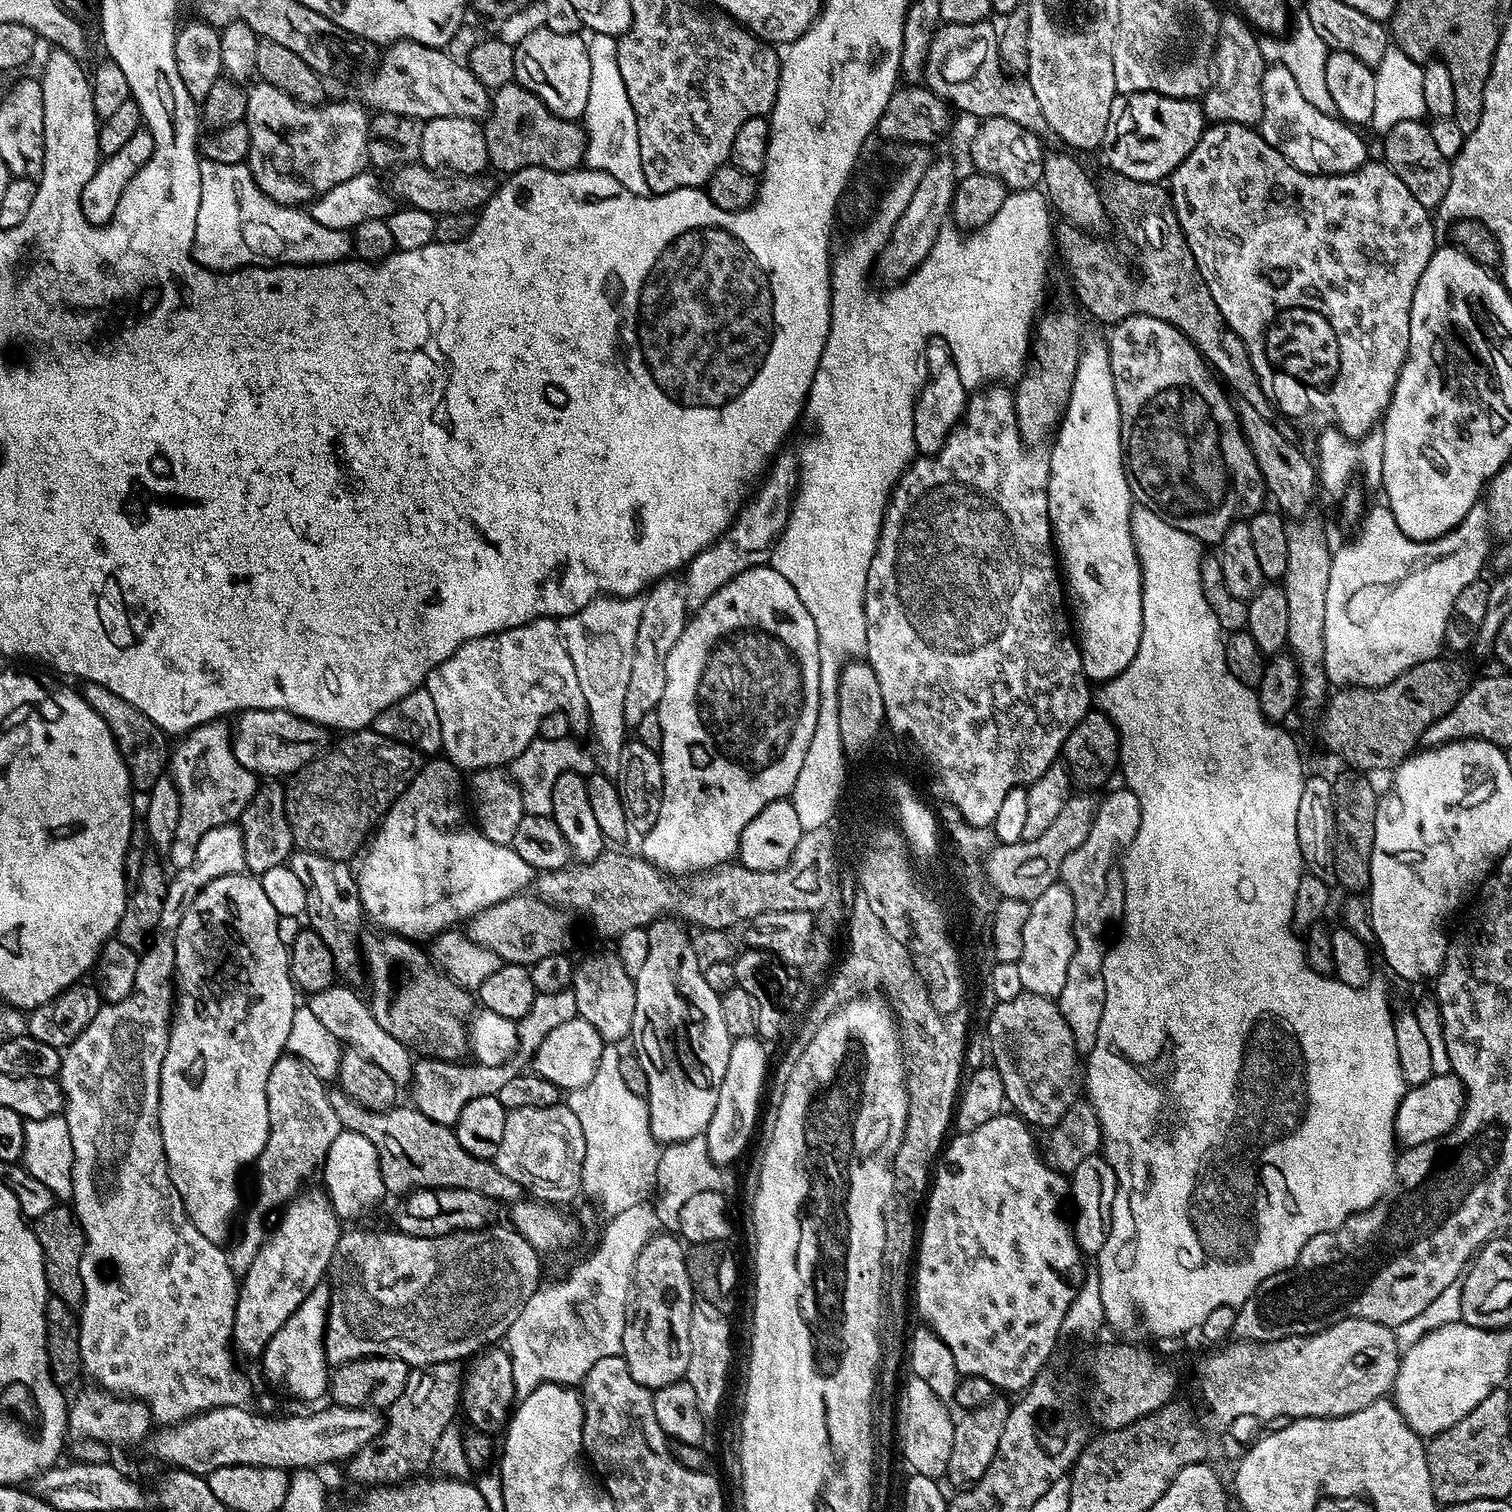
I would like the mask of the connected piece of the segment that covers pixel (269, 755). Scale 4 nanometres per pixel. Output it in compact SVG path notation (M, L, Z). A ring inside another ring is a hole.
M255 708L249 712L239 713L240 720L234 724L232 749L238 762L246 770L255 772L264 778L291 777L305 768L311 760L329 751L329 729L310 722L306 718L298 718L286 710L262 710Z

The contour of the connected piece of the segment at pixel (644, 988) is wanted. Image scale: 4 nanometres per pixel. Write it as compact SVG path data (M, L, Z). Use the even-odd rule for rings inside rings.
M661 918L648 925L647 929L650 950L646 954L646 962L642 962L642 970L634 973L636 997L630 1036L632 1040L640 1040L640 1048L644 1051L640 1051L638 1059L644 1071L643 1079L648 1082L646 1099L652 1139L665 1146L707 1132L714 1106L718 1106L722 1078L726 1078L734 1037L726 1030L726 1021L722 1018L721 993L710 990L710 985L706 983L704 968L696 957L696 946L689 929L675 918Z

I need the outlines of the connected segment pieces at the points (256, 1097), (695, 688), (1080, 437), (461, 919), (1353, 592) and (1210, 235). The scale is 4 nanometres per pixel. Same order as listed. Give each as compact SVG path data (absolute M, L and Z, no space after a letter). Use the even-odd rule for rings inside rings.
M225 878L223 880L215 880L210 882L210 886L206 886L198 894L198 898L194 898L194 902L190 906L190 910L186 914L182 914L182 922L176 931L176 953L174 954L174 962L176 963L176 975L174 977L174 1011L172 1014L172 1026L168 1029L168 1045L166 1046L166 1058L162 1058L162 1074L160 1075L160 1133L162 1134L162 1146L166 1154L166 1162L168 1163L168 1173L170 1174L170 1182L174 1182L174 1190L178 1190L178 1194L184 1203L186 1214L190 1218L190 1222L194 1222L194 1226L198 1226L198 1234L202 1234L202 1238L206 1238L210 1242L218 1245L225 1243L224 1239L228 1236L228 1231L232 1228L232 1219L236 1216L236 1207L240 1204L240 1171L244 1167L251 1165L262 1154L262 1150L266 1146L266 1138L270 1134L270 1110L266 1106L266 1082L270 1078L270 1070L274 1070L274 1062L278 1062L280 1056L285 1055L288 1039L290 1038L290 1022L294 1022L294 1010L298 1006L298 989L292 982L290 974L290 948L284 945L278 938L278 922L280 915L274 910L274 905L266 898L261 881L256 878L248 878L252 880L244 880L245 878Z
M761 566L742 570L722 590L710 594L706 602L695 609L688 617L688 625L682 630L682 638L674 642L674 650L670 650L670 658L666 658L666 691L662 694L660 707L656 709L662 722L662 746L660 761L662 762L662 778L664 779L664 797L662 810L658 810L658 822L643 833L644 840L638 848L643 856L656 868L676 878L687 878L697 872L707 872L709 868L717 868L720 864L729 863L739 853L740 835L746 830L746 822L754 818L754 814L762 811L767 804L775 800L791 797L794 778L798 778L798 770L802 770L802 758L806 758L806 750L810 746L810 738L814 738L814 722L818 722L818 706L820 705L820 683L818 682L818 630L814 630L814 618L802 606L802 598L798 598L798 590L778 574L771 566Z
M1103 335L1083 337L1068 405L1051 444L1052 452L1047 453L1048 521L1052 523L1082 666L1089 681L1113 680L1138 654L1144 625L1144 572L1132 537L1134 501L1120 441L1118 394L1110 370L1108 341Z
M447 758L429 759L424 767L421 768L420 773L412 779L406 791L403 792L403 794L394 801L392 807L384 813L382 823L375 829L374 835L370 840L370 847L363 853L363 856L365 855L364 861L361 862L360 868L358 867L358 871L356 872L356 885L358 886L360 901L364 907L365 917L367 917L371 923L373 920L373 922L380 927L377 929L383 930L385 933L393 936L404 936L413 942L424 942L433 936L440 935L441 932L447 932L455 929L457 926L463 925L465 922L471 920L474 914L486 910L498 902L508 900L511 896L521 895L521 893L527 889L524 887L526 887L527 884L529 887L529 885L533 883L534 869L522 858L518 858L516 851L509 845L490 842L490 838L486 838L486 834L482 834L480 829L477 828L475 823L470 819L465 805L464 808L460 805L460 776L462 776L461 769L457 768L451 760Z
M1386 506L1380 508L1369 507L1358 528L1360 533L1353 538L1352 544L1344 544L1332 553L1332 565L1330 566L1330 586L1326 586L1326 618L1324 619L1324 669L1328 675L1329 685L1351 686L1354 688L1381 688L1394 678L1398 678L1406 670L1418 666L1423 660L1434 660L1441 655L1445 647L1444 635L1446 634L1446 618L1450 618L1450 606L1454 606L1454 598L1462 591L1462 586L1481 579L1484 568L1484 559L1488 556L1488 540L1490 541L1490 529L1488 520L1466 520L1458 527L1451 528L1446 534L1442 534L1433 540L1411 540L1398 530L1398 522L1394 522L1394 514Z
M1219 122L1209 123L1205 127L1204 133L1200 135L1199 142L1194 146L1194 150L1190 150L1188 157L1174 169L1170 177L1170 195L1172 197L1172 205L1176 211L1176 217L1180 223L1180 229L1190 246L1190 254L1194 254L1194 262L1210 290L1210 298L1214 298L1214 306L1218 306L1222 318L1228 323L1228 328L1234 330L1234 334L1238 334L1238 338L1242 338L1242 342L1250 356L1250 362L1254 366L1254 374L1258 376L1258 382L1262 386L1262 390L1268 395L1273 405L1283 415L1287 416L1289 421L1309 420L1312 424L1320 423L1320 426L1335 426L1339 428L1343 435L1349 438L1367 437L1373 431L1371 428L1375 424L1377 427L1383 421L1384 411L1388 408L1390 398L1394 394L1394 386L1398 382L1398 374L1402 370L1405 358L1408 356L1408 347L1410 346L1410 306L1414 302L1414 290L1418 286L1418 278L1422 278L1422 270L1426 270L1426 262L1430 262L1430 258L1435 254L1438 247L1436 228L1432 225L1433 213L1430 209L1422 206L1422 202L1418 202L1418 198L1414 198L1414 194L1410 194L1410 189L1402 183L1402 178L1398 178L1398 174L1390 171L1387 164L1383 162L1377 162L1377 164L1369 162L1359 168L1358 171L1347 172L1341 176L1306 174L1302 170L1295 168L1285 156L1278 154L1278 150L1274 150L1274 146L1270 146L1270 142L1266 142L1260 137L1259 131L1255 127L1247 124L1221 124Z

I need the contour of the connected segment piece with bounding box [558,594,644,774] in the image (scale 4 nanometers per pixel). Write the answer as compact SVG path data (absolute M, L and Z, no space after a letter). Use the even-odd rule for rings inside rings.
M601 594L582 606L582 610L558 620L566 654L570 654L570 662L574 662L574 671L586 697L590 736L596 739L595 751L599 753L598 768L601 773L616 773L622 746L626 742L626 685L630 683L630 670L634 667L634 642L638 639L643 605L640 596Z

